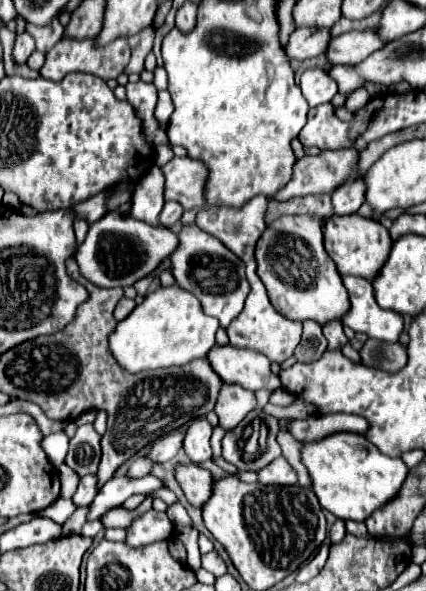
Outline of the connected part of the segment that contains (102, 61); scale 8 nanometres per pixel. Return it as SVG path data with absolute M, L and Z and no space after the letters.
M60 39L46 53L46 61L40 69L40 77L50 79L50 81L62 81L68 73L82 71L82 73L90 73L90 75L96 75L96 77L108 81L108 79L116 79L124 71L124 67L128 65L128 59L130 59L130 47L128 47L126 39L116 39L106 47L94 47L92 39L86 39L86 41Z

